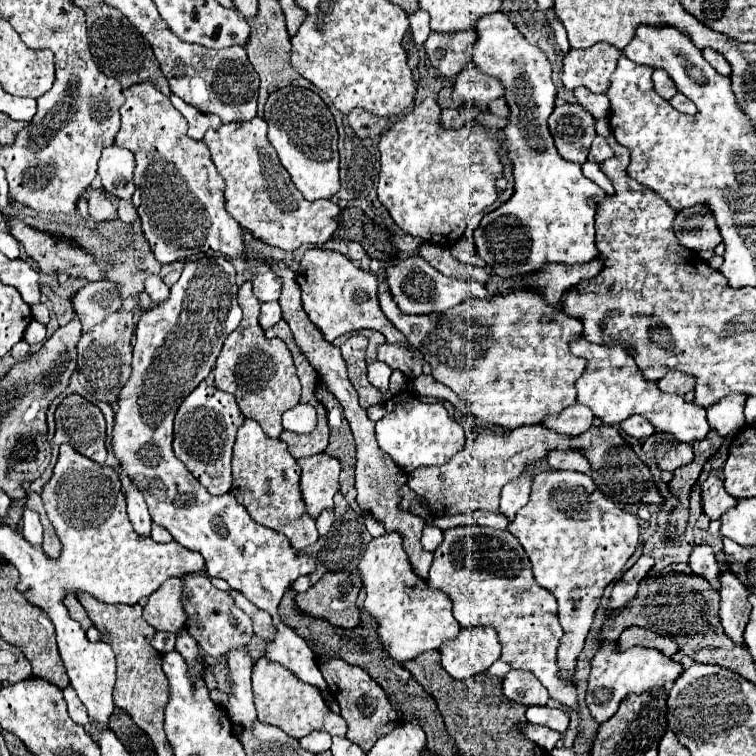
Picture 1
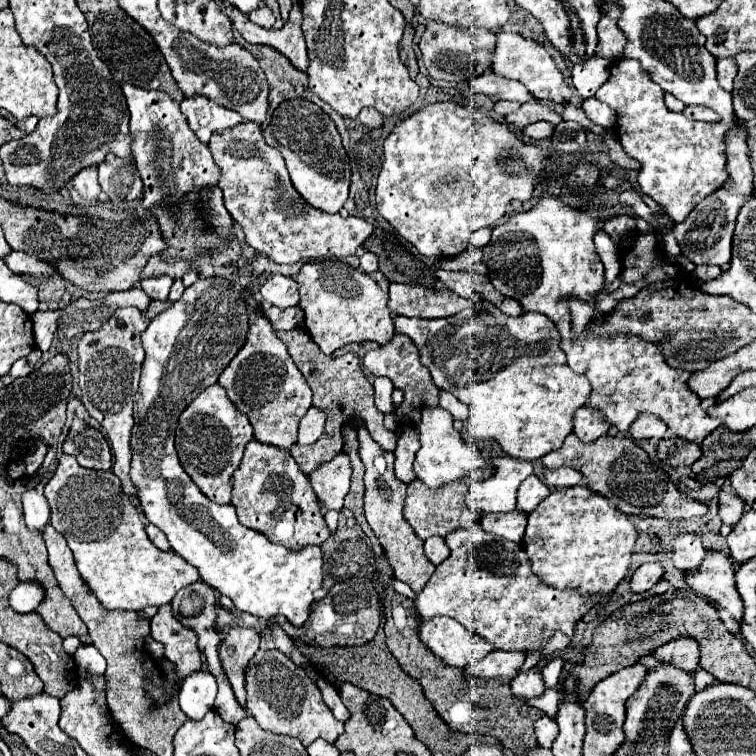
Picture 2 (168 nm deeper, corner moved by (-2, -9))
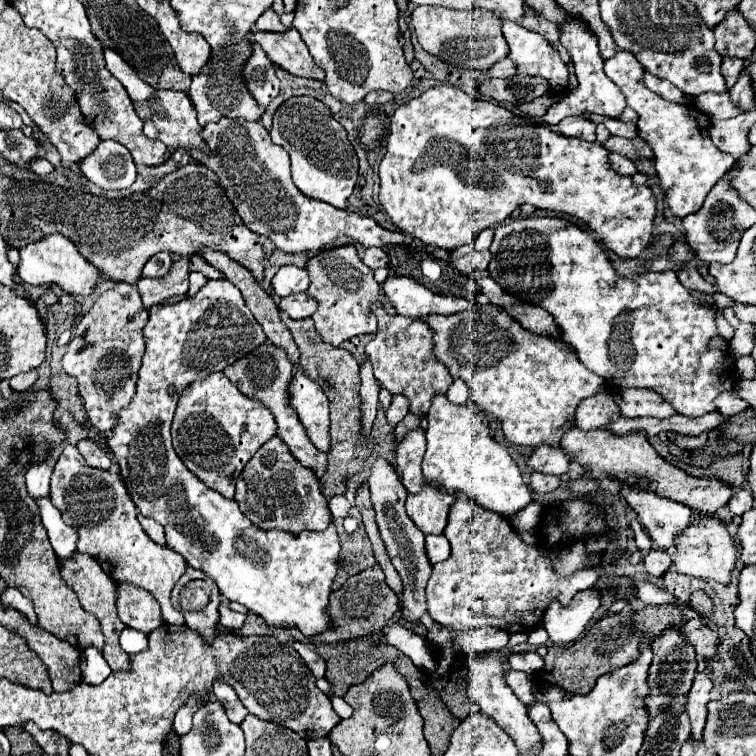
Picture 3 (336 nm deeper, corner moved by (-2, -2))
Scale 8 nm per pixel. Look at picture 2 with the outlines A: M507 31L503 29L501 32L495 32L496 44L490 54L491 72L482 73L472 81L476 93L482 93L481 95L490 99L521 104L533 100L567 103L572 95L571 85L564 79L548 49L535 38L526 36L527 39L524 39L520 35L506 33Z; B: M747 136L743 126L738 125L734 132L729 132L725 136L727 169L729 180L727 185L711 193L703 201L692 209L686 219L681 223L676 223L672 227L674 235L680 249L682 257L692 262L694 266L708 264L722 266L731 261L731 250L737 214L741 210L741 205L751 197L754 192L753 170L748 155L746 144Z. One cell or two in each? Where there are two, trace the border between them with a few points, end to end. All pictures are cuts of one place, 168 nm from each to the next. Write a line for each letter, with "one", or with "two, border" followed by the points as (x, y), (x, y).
A: two, border (491, 72), (517, 80), (535, 99)
B: one

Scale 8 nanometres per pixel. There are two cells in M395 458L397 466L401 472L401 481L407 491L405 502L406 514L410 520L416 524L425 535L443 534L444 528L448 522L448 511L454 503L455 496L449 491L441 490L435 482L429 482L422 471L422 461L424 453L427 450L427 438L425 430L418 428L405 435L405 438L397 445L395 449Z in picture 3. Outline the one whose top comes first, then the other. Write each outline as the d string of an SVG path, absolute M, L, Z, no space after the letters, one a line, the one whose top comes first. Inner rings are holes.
M418 428L405 435L395 449L397 466L401 472L401 481L409 494L419 494L424 485L440 488L435 482L429 482L422 471L422 461L427 450L425 430Z
M424 485L419 494L407 493L406 514L425 535L443 534L448 522L448 511L455 496L449 491Z

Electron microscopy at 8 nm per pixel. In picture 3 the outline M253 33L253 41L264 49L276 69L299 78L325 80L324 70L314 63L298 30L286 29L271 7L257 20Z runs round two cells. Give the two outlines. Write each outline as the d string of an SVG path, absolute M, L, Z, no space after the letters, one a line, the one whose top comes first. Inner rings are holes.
M270 7L257 20L254 30L264 33L283 33L286 32L286 26L282 24L278 14Z
M296 28L283 33L253 31L253 41L264 49L276 69L292 76L317 81L325 80L325 72L314 63L306 43Z

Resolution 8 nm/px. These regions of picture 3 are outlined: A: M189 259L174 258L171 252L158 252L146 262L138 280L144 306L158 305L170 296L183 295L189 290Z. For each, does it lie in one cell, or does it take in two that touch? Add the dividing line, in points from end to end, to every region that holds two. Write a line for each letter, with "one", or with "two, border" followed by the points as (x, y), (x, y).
A: two, border (175, 259), (163, 276), (141, 277)

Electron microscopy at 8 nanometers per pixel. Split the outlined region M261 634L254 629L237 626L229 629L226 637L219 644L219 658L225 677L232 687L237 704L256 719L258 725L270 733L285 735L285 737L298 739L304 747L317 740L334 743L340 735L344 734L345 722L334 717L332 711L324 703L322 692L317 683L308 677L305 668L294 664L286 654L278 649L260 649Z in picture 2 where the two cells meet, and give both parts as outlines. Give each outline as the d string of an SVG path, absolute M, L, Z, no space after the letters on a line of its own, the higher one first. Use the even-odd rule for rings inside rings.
M237 626L229 629L219 644L219 658L225 677L232 687L237 704L247 710L245 705L246 672L252 657L259 651L261 634L254 629Z
M259 648L245 675L247 712L264 731L298 739L305 748L317 740L334 743L344 734L345 722L334 717L324 703L317 683L312 682L306 673L305 668L294 664L278 649Z

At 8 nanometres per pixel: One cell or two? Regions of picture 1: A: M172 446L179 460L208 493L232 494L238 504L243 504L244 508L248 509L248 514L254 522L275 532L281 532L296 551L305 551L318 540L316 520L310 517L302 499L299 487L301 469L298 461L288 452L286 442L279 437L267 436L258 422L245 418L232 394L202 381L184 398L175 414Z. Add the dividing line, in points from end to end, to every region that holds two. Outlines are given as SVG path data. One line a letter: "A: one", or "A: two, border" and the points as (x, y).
A: two, border (246, 418), (236, 431), (232, 446), (230, 461), (232, 481), (229, 492)

